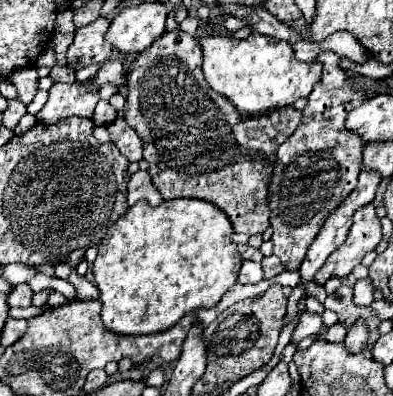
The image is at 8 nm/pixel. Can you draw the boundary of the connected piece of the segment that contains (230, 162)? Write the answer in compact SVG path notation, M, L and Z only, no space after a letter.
M181 28L163 32L147 50L137 54L137 58L133 60L127 72L129 94L125 104L125 120L143 138L143 158L149 162L149 174L153 178L153 184L165 200L201 198L213 202L229 216L237 234L241 232L263 234L269 228L267 186L273 168L271 162L273 162L273 154L287 136L283 134L277 136L271 132L271 142L269 142L269 138L261 136L259 124L263 120L265 126L279 128L285 116L285 108L269 114L259 114L253 118L241 116L225 96L217 94L205 82L201 64L203 64L203 52L195 36L185 34Z

